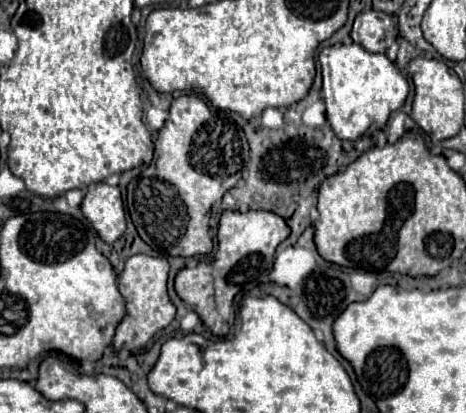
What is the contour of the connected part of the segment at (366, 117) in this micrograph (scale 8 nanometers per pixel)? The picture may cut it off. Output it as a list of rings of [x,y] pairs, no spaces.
[[[357,43],[321,49],[319,63],[323,71],[321,97],[325,101],[327,121],[339,139],[355,141],[373,123],[379,127],[385,125],[389,115],[397,111],[409,95],[409,83],[397,65],[383,53],[367,53]]]

